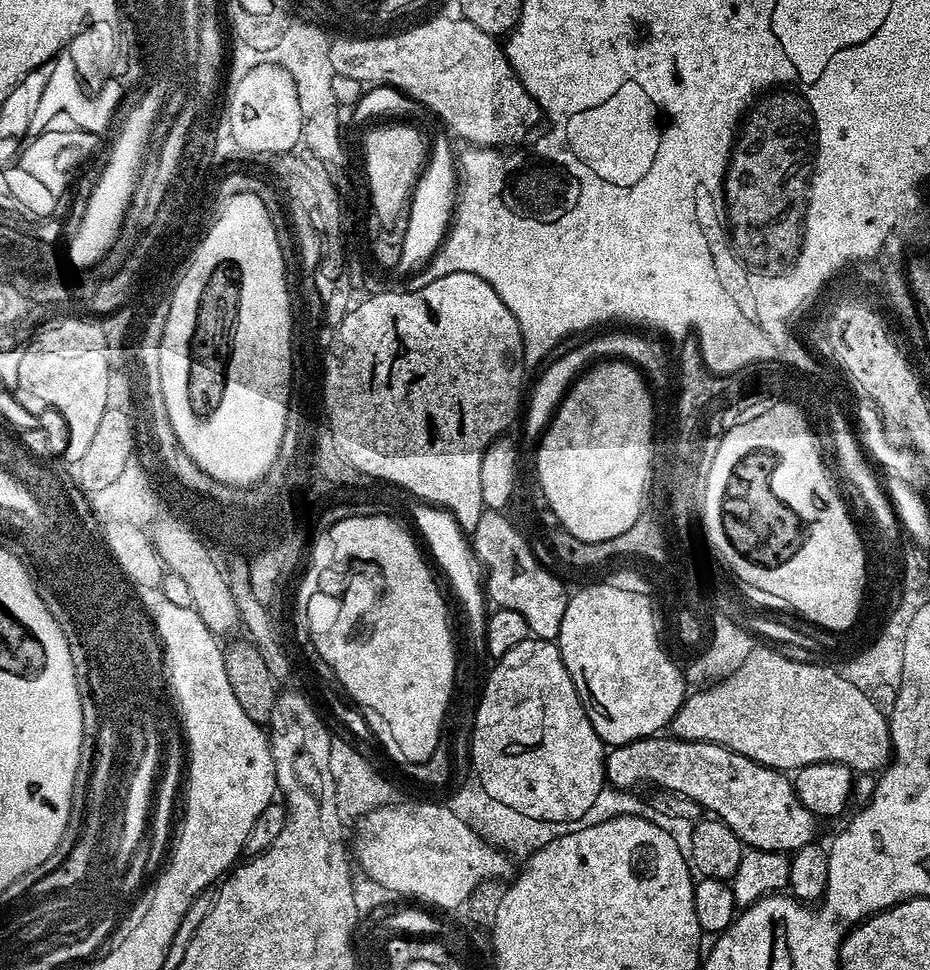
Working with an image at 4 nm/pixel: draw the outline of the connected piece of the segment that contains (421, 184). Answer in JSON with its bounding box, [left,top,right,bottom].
[397,132,458,274]

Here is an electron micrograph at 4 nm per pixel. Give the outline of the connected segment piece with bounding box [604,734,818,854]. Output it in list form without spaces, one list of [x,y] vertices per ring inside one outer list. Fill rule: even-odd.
[[[668,734],[644,736],[641,740],[632,740],[629,744],[615,745],[607,753],[604,774],[607,783],[613,788],[636,790],[639,784],[653,784],[653,789],[674,792],[686,800],[698,802],[705,813],[730,826],[740,843],[749,849],[791,854],[817,839],[817,817],[800,804],[793,781],[789,777],[787,780],[783,771],[768,768],[765,764],[754,762],[717,744],[678,740]]]

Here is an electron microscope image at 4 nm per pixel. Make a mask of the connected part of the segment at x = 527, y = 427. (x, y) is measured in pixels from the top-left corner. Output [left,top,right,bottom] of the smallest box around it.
[524,332,668,442]

